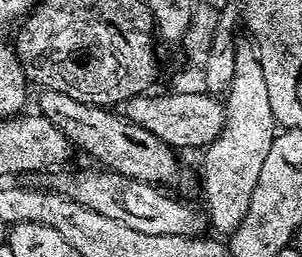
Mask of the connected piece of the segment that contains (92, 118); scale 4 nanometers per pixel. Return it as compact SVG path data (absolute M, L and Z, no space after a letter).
M41 89L38 94L36 112L51 119L51 123L55 123L76 148L78 145L87 156L94 157L98 166L158 187L173 185L184 175L185 169L173 146L163 143L151 131L131 123L120 112L110 111L103 105L79 103L79 99L71 99L71 95L63 95L63 91L54 89Z

